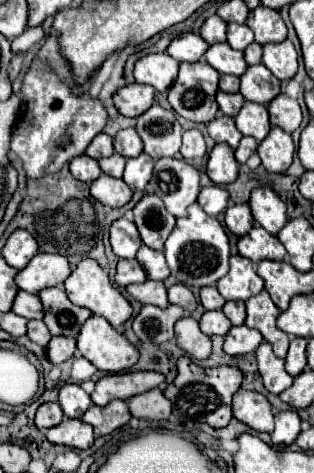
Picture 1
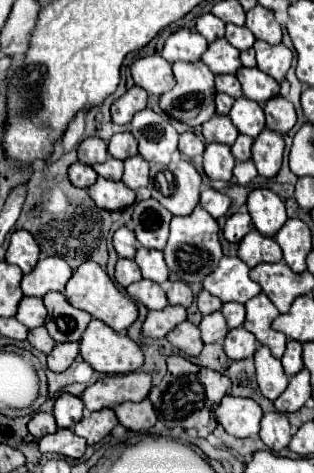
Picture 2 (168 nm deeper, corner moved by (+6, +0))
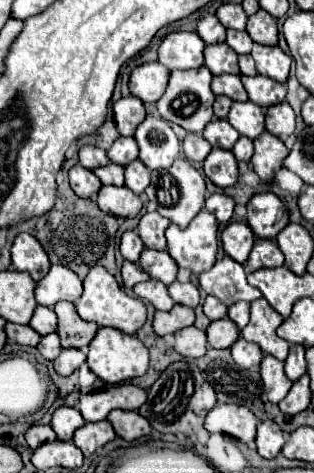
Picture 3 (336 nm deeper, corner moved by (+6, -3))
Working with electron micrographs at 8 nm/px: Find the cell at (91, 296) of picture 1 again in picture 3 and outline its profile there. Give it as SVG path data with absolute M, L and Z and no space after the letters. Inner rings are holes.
M93 266L91 272L87 274L83 282L83 296L77 300L75 308L83 320L95 322L99 326L113 326L125 334L135 334L147 320L147 308L143 300L133 298L125 294L125 290L117 284L117 280L103 268L103 266Z

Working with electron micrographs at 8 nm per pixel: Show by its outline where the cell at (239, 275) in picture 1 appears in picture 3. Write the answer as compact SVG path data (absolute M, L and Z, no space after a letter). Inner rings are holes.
M229 256L219 258L213 264L213 268L201 272L199 284L207 294L219 298L225 306L231 306L239 300L251 302L251 300L263 296L257 288L249 286L245 268L241 264L237 264L235 260L231 260Z

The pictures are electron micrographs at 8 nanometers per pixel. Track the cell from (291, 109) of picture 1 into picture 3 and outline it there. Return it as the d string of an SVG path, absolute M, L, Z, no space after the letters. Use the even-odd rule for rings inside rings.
M287 102L269 106L265 110L265 126L277 138L287 138L295 130L295 112Z

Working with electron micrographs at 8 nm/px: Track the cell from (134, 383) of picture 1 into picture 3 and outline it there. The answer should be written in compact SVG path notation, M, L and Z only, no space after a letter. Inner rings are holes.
M117 384L105 390L89 392L79 400L79 412L87 422L105 420L115 408L139 410L147 400L147 392L133 384Z

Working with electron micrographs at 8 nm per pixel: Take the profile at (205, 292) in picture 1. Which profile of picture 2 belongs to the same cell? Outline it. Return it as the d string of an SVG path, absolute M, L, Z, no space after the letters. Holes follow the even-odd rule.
M205 289L197 295L197 307L199 307L199 311L203 313L203 315L207 315L207 313L213 313L213 311L219 311L221 309L221 299L217 299L217 297L213 297L213 295L209 295Z

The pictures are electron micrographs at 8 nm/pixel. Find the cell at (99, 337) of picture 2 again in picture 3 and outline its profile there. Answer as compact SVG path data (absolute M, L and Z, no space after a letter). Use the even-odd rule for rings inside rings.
M99 328L99 332L95 334L95 338L89 344L87 364L103 382L121 384L125 380L143 376L147 372L147 368L149 368L149 350L137 336L125 334L117 328Z

